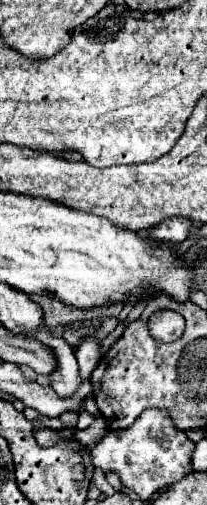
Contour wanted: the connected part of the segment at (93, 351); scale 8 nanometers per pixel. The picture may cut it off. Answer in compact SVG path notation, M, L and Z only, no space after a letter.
M92 337L82 339L82 343L76 349L76 359L78 359L78 365L80 365L78 375L82 379L90 379L90 375L96 369L100 357L102 357L100 355L100 343L96 339L92 339Z

